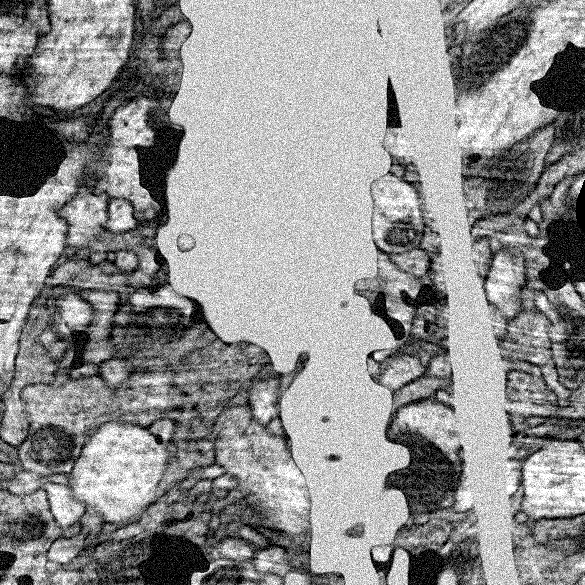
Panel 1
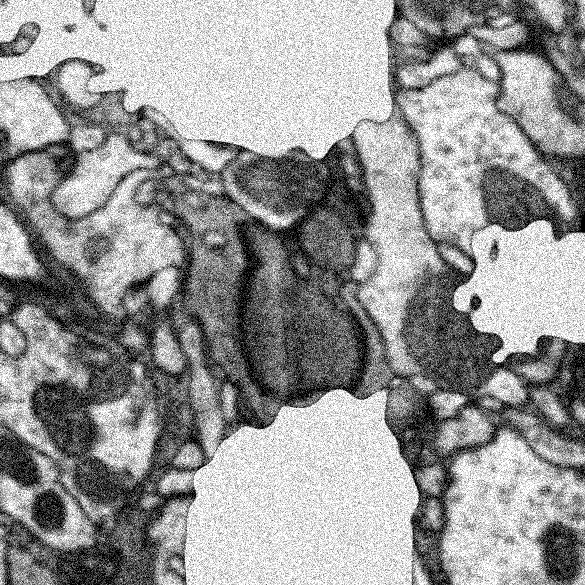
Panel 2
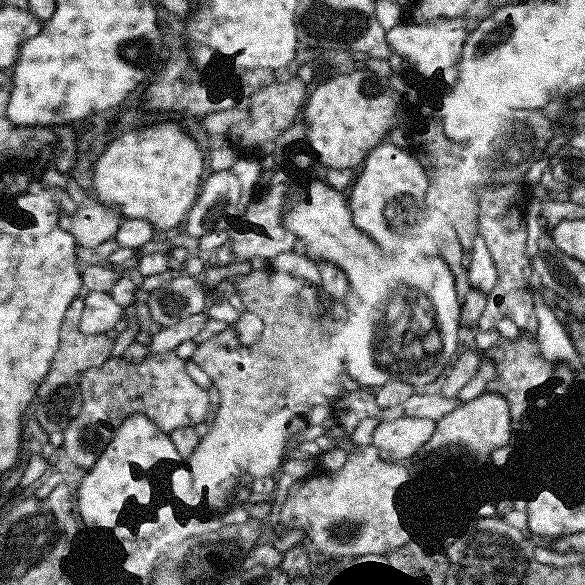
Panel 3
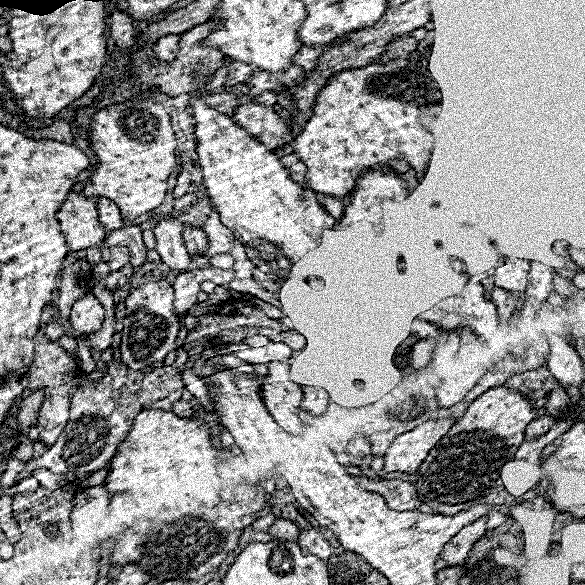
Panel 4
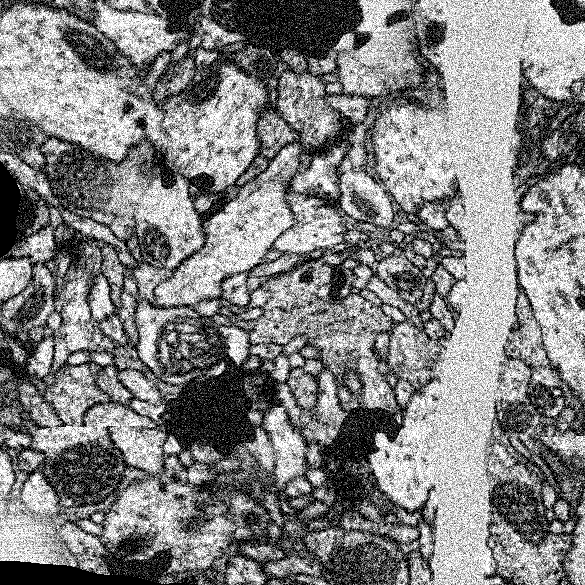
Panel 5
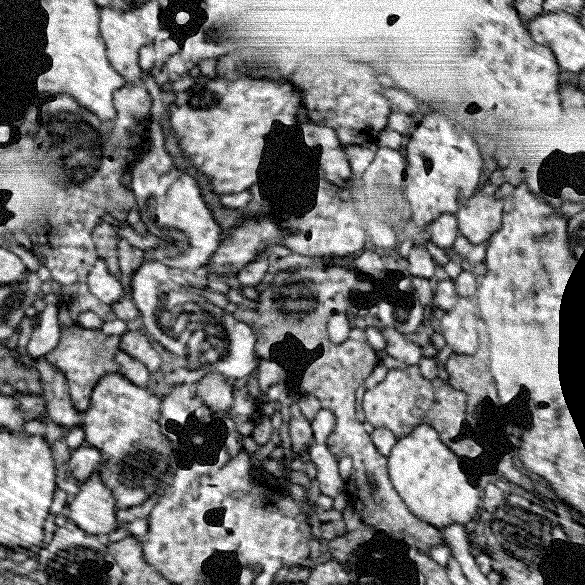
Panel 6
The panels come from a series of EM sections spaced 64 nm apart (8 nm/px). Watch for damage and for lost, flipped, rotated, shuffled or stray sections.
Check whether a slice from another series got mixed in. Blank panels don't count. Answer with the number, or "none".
2

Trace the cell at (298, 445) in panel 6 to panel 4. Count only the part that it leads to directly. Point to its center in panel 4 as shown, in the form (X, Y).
(316, 396)

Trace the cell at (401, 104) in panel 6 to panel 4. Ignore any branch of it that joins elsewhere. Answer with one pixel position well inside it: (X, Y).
(225, 102)

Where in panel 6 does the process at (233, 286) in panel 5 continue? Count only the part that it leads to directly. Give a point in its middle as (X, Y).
(249, 277)

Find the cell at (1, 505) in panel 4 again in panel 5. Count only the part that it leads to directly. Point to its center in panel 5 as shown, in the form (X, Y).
(549, 496)

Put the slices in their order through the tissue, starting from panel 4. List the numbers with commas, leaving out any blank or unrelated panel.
4, 1, 5, 3, 6

